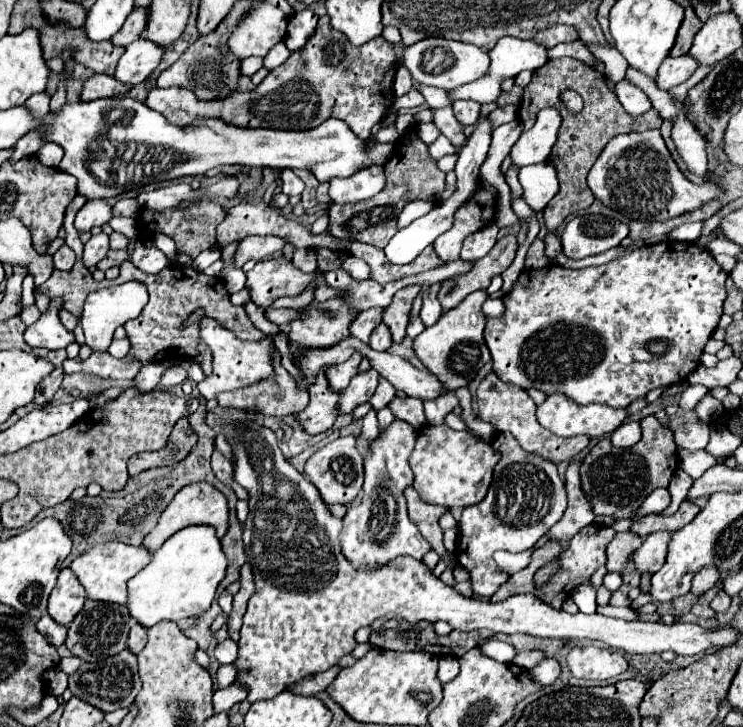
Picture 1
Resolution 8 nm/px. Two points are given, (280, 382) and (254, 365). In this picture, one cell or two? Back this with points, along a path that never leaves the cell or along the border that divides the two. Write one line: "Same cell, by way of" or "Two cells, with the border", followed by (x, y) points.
Two cells, with the border (225, 392), (239, 390), (243, 387), (254, 385), (263, 379), (270, 379), (274, 375), (274, 367), (270, 358), (271, 351), (274, 348)

